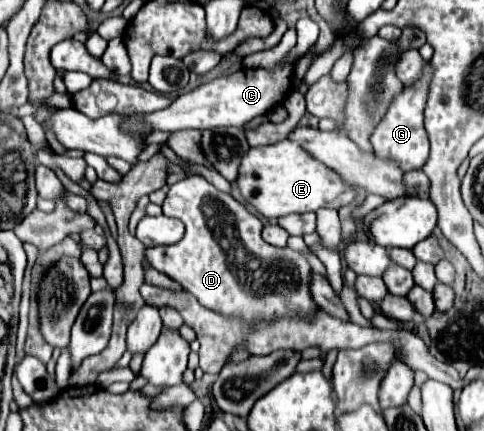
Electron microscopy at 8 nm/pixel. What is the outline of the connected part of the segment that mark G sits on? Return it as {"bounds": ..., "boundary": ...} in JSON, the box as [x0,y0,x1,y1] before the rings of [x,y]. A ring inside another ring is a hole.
{"bounds":[370,65,432,171],"boundary":[[[428,65],[424,69],[424,77],[412,85],[410,89],[404,89],[388,107],[388,113],[384,119],[378,123],[376,131],[370,137],[370,143],[374,153],[378,157],[388,157],[400,165],[402,171],[412,171],[412,169],[422,169],[426,159],[428,159],[428,135],[424,129],[424,107],[426,107],[426,93],[428,93],[428,83],[430,83],[432,67]]]}

